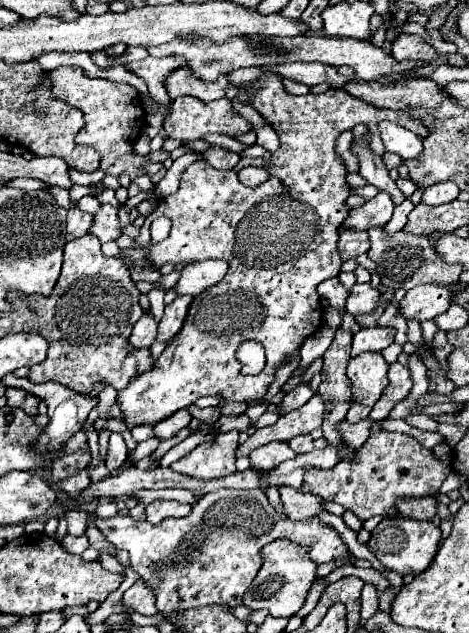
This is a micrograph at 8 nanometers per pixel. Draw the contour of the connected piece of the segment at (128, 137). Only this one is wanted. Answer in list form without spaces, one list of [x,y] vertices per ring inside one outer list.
[[[59,67],[49,71],[47,77],[51,79],[51,89],[57,99],[83,111],[85,127],[78,135],[81,136],[81,145],[97,149],[101,155],[101,169],[107,175],[119,177],[121,173],[129,173],[129,179],[135,181],[141,175],[155,175],[163,167],[161,163],[153,163],[133,151],[133,143],[143,131],[143,107],[135,87],[107,79],[89,79],[79,67]]]

